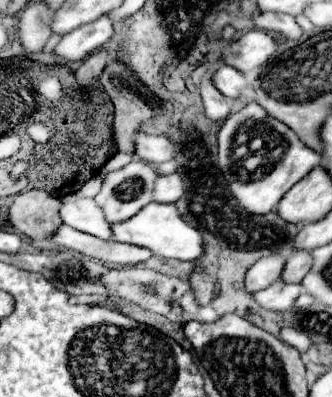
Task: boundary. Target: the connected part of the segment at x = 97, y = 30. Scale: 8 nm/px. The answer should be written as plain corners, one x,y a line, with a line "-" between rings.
101,16
95,22
83,24
75,28
75,32
63,36
63,40
55,48
55,54
61,58
61,62
83,60
93,50
101,48
111,36
113,36
113,22
109,16

